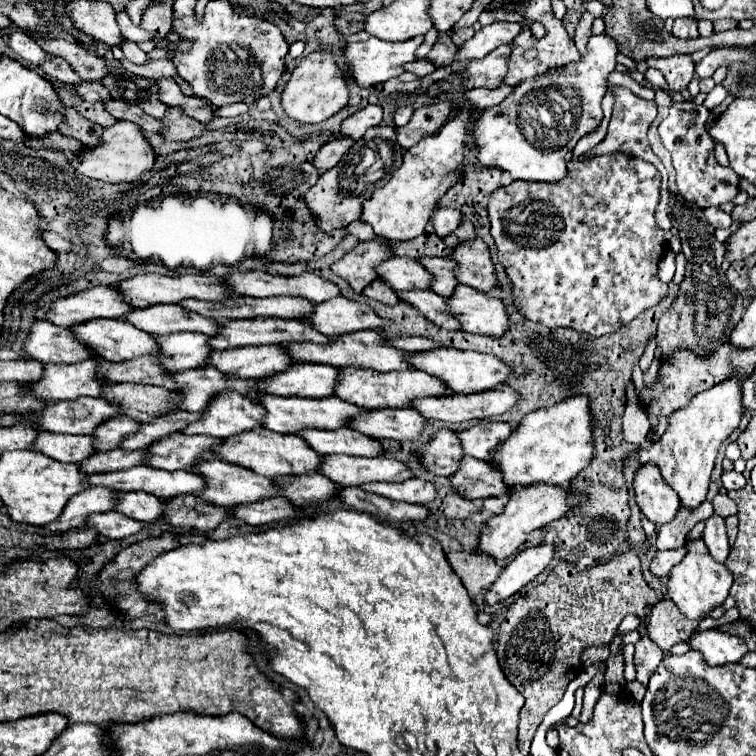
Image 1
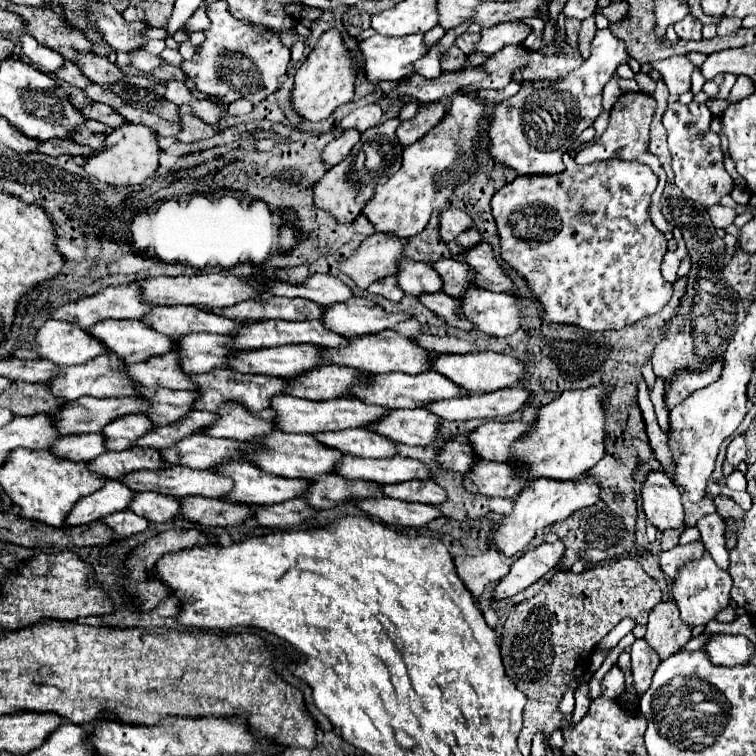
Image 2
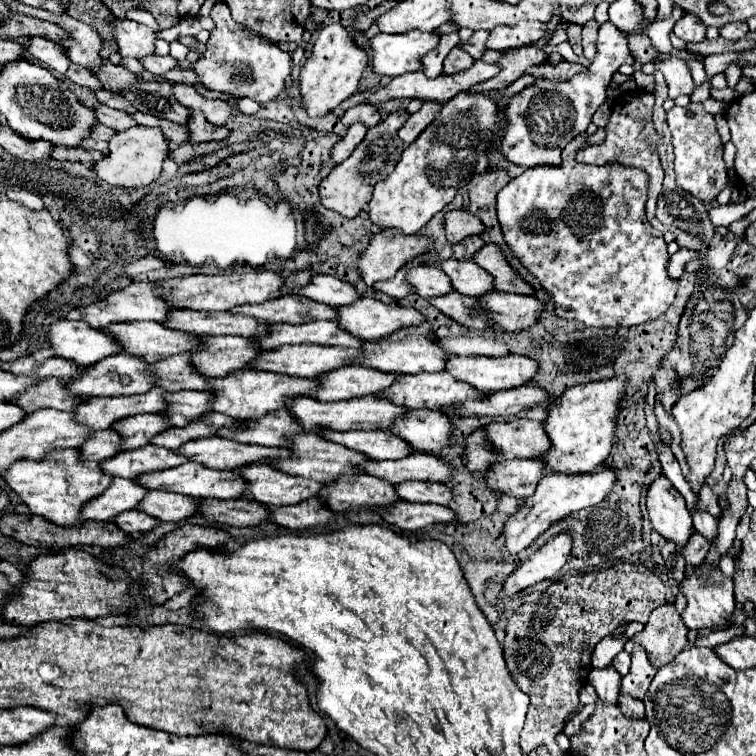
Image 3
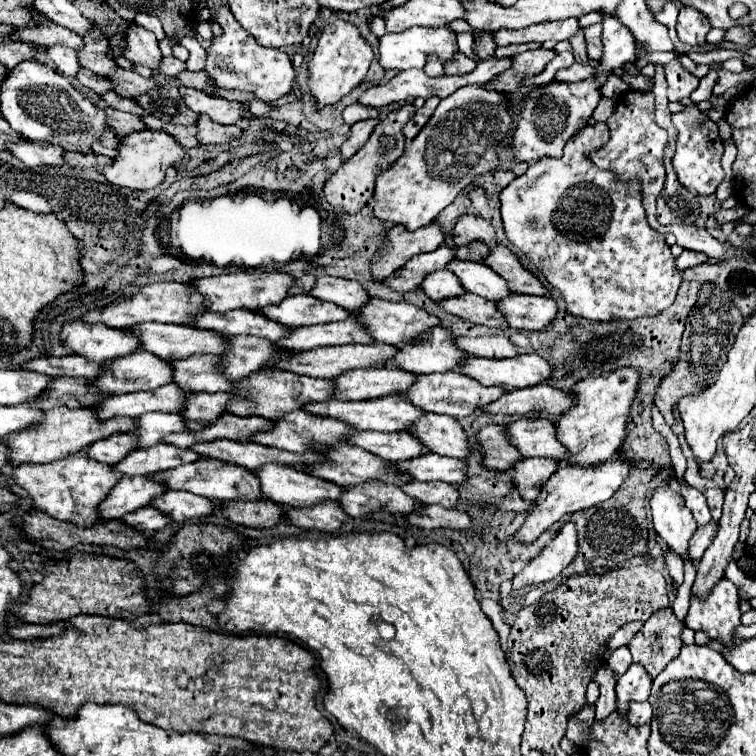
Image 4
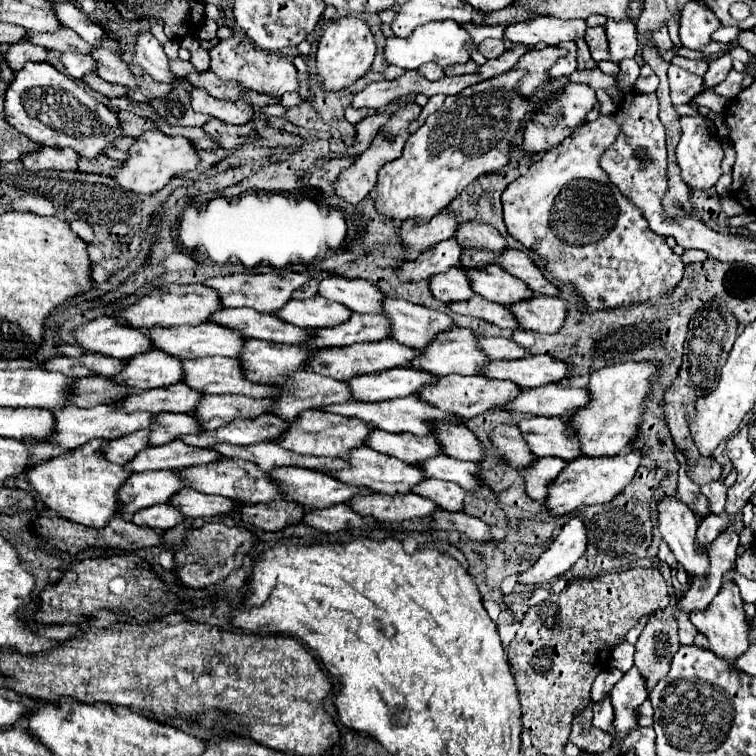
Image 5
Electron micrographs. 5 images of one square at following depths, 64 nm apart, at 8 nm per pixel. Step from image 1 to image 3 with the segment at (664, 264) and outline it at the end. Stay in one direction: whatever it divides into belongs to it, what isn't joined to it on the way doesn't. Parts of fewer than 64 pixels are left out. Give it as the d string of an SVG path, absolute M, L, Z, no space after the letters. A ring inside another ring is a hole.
M680 248L676 254L670 256L668 260L668 276L670 278L680 278L680 274L684 272L684 266L688 260L696 260L698 254L694 250L688 250L688 248Z

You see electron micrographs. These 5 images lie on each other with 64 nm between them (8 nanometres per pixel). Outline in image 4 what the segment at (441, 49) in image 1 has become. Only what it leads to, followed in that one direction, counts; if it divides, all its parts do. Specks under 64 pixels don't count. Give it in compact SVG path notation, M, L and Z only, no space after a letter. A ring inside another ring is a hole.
M460 50L456 52L456 56L452 60L448 60L444 64L446 74L466 74L466 72L472 72L474 68L476 68L476 62L472 58L468 58L466 54L462 54Z

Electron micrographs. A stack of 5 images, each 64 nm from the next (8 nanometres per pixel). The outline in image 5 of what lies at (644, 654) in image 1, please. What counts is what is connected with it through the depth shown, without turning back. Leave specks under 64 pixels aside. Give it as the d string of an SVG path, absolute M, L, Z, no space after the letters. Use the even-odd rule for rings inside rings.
M632 666L612 688L612 706L614 706L614 726L618 736L628 734L636 728L636 708L648 698L648 688L644 676L636 666Z

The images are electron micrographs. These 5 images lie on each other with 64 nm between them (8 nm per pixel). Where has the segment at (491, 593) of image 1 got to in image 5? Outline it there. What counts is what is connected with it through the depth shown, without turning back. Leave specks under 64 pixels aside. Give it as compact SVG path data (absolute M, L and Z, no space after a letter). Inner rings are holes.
M570 518L548 550L530 566L530 570L518 576L520 584L544 584L560 574L564 574L580 556L584 556L586 532L580 518Z

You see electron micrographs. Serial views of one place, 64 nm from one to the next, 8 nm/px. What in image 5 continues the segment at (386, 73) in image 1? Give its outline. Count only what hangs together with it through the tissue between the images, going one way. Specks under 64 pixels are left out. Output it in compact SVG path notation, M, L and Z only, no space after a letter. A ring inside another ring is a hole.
M444 20L444 22L432 22L432 24L424 24L420 28L416 28L408 38L386 38L386 46L384 46L384 56L388 64L400 66L404 70L418 70L422 64L436 60L442 68L450 66L450 64L458 64L464 60L470 60L464 42L468 42L470 36L464 28L460 28L458 22L454 20Z

